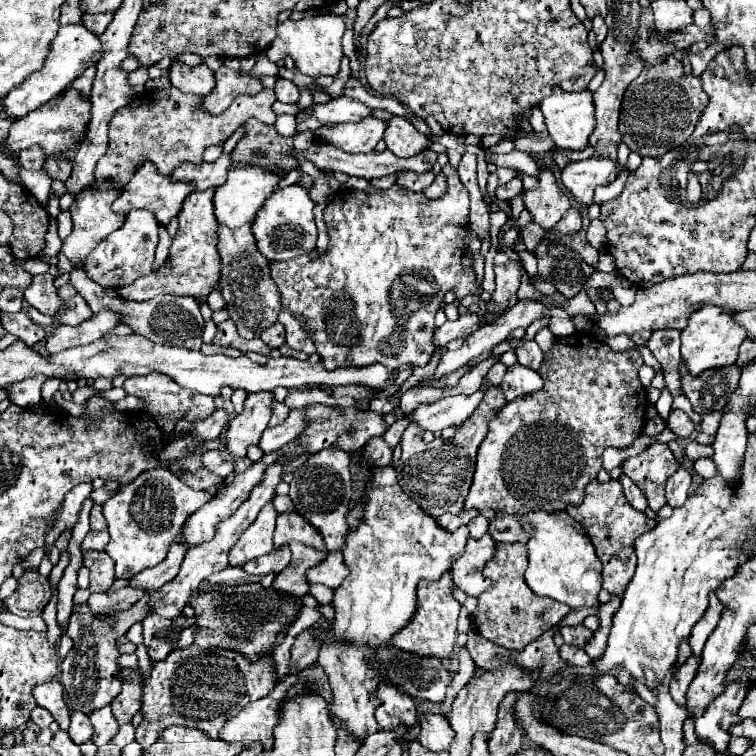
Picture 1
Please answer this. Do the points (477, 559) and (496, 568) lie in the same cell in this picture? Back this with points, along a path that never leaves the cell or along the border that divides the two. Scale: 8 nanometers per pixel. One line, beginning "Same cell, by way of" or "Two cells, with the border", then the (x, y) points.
Two cells, with the border (477, 598), (483, 591), (487, 591), (491, 587), (491, 580), (483, 575), (483, 569), (495, 556), (497, 552), (496, 543)

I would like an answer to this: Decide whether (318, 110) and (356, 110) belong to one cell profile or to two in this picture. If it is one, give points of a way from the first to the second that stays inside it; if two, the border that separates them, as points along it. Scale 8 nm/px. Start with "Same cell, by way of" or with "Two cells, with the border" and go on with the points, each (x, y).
Same cell, by way of (337, 114)

